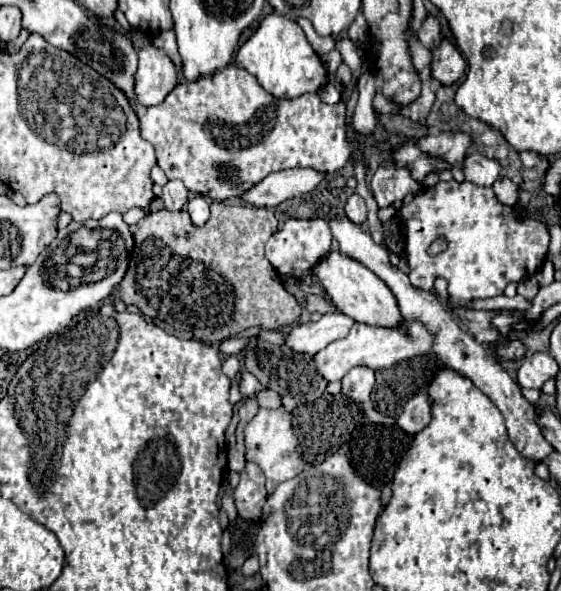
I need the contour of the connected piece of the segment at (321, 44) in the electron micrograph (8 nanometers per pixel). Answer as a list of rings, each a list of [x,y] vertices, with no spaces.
[[[300,17],[300,19],[296,19],[298,21],[298,25],[304,29],[304,33],[306,33],[306,37],[308,37],[308,43],[314,47],[314,51],[320,55],[320,51],[330,51],[330,49],[334,49],[334,39],[332,37],[320,37],[316,31],[314,31],[314,27],[312,27],[312,23],[306,19],[306,17]]]

